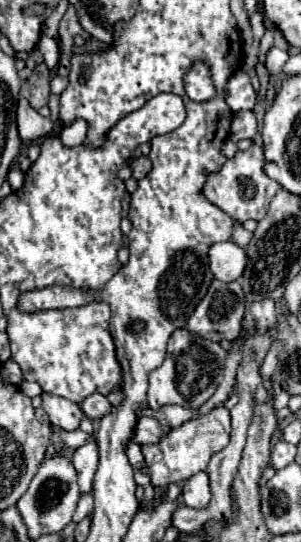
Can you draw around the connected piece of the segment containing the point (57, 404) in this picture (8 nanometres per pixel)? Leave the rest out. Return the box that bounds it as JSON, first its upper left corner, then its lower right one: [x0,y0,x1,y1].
[42,393,84,431]

